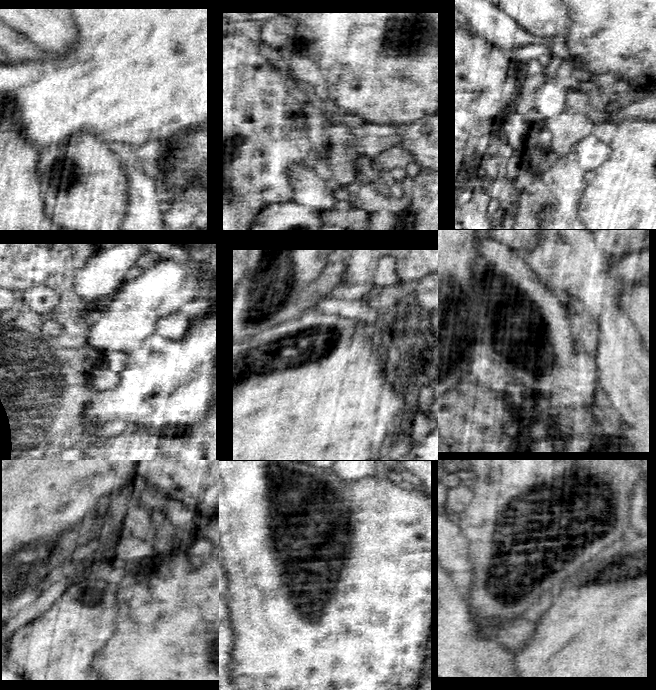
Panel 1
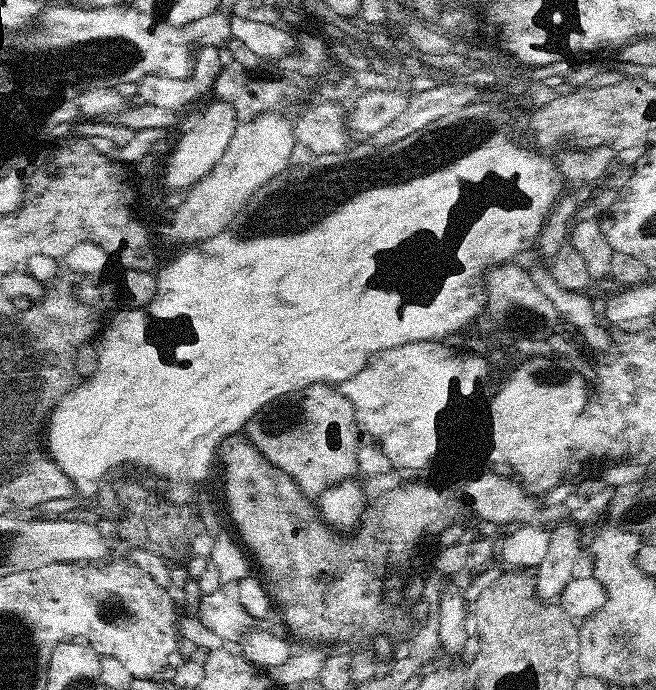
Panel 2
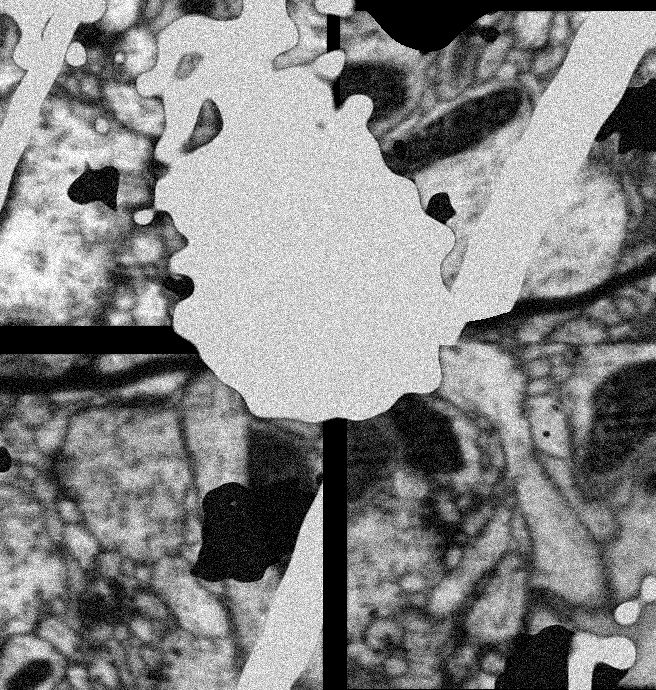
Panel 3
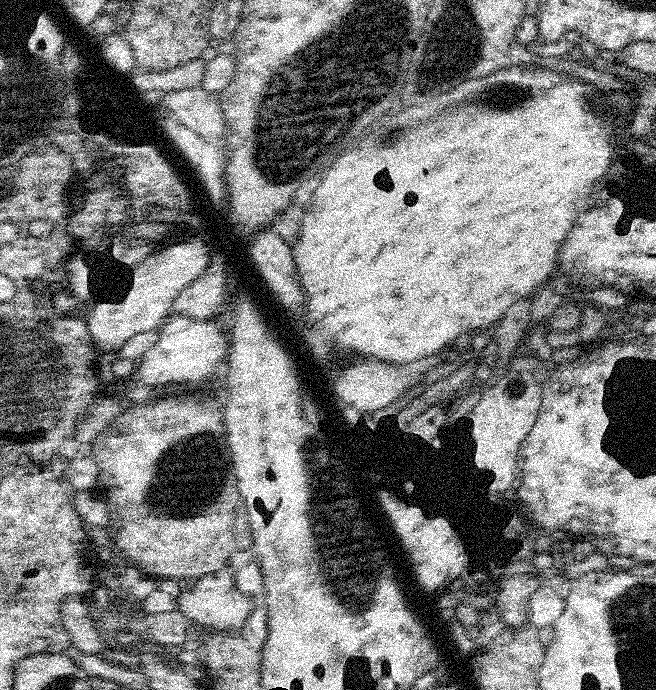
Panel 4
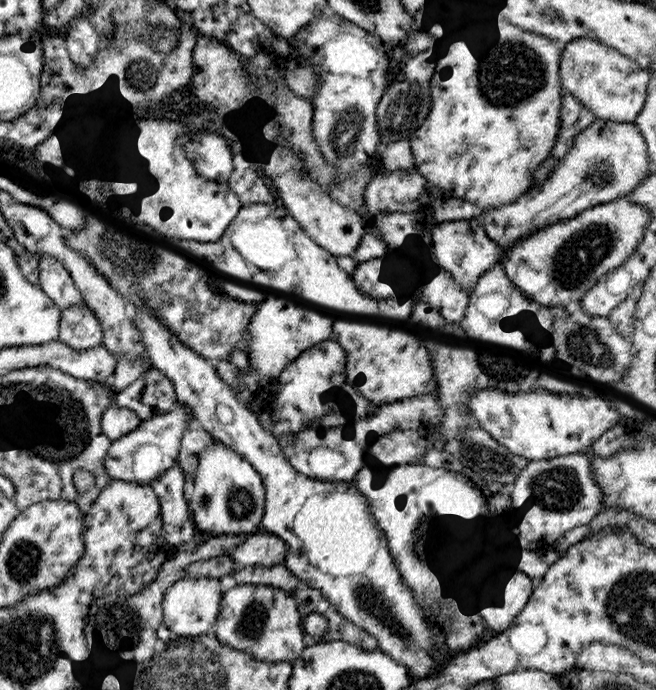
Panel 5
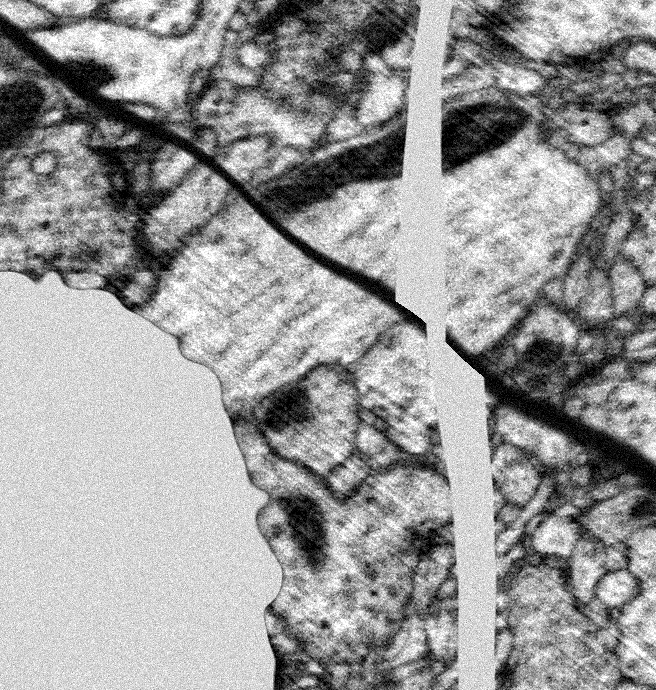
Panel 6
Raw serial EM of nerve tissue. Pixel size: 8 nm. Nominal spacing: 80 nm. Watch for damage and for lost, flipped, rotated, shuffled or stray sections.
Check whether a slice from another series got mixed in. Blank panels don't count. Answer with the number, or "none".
5

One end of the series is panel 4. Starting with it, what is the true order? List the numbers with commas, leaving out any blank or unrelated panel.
4, 1, 3, 6, 2

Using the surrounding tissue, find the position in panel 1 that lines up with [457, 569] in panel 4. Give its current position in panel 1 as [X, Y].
[511, 104]

